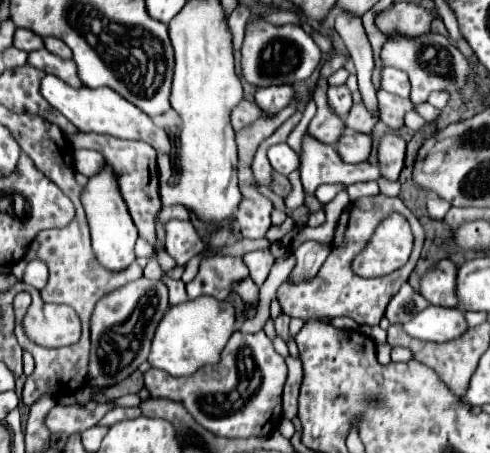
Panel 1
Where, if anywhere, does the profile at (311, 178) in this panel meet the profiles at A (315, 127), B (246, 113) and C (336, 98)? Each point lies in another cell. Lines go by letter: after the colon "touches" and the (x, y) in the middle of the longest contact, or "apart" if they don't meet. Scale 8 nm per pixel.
A: touches (318, 140)
B: apart
C: apart

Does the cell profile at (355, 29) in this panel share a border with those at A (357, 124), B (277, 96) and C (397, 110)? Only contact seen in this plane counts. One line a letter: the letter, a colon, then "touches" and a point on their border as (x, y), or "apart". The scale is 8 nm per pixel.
A: touches (367, 108)
B: apart
C: touches (377, 101)

